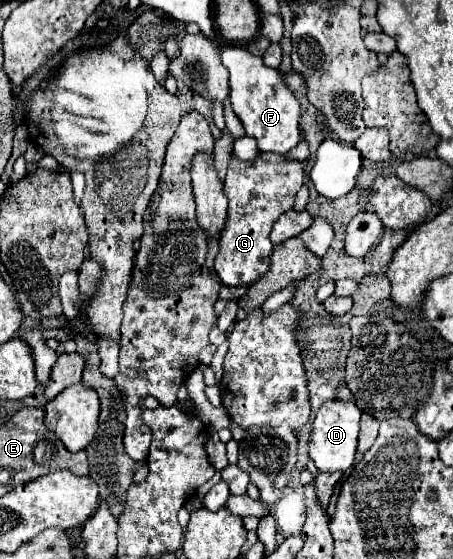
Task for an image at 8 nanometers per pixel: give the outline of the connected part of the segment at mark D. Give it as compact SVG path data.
M331 399L321 405L313 421L311 441L309 441L309 457L315 461L315 467L319 471L345 471L351 467L357 447L359 419L361 419L361 411L355 405L355 401Z

